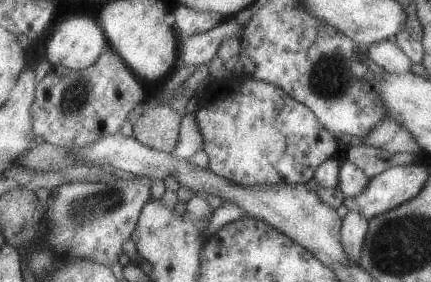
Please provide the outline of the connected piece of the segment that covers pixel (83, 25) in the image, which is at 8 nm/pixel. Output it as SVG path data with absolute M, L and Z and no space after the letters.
M74 16L56 27L48 46L52 66L84 70L101 59L110 42L101 21L92 16Z

